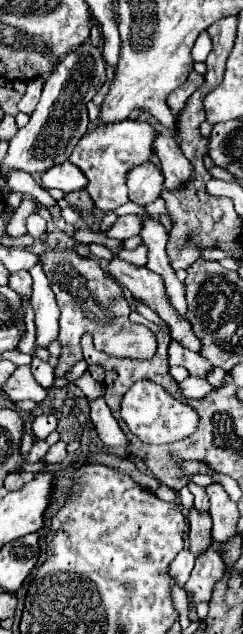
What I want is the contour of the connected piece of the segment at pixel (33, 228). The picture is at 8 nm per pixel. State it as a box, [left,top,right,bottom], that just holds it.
[27,212,47,236]

